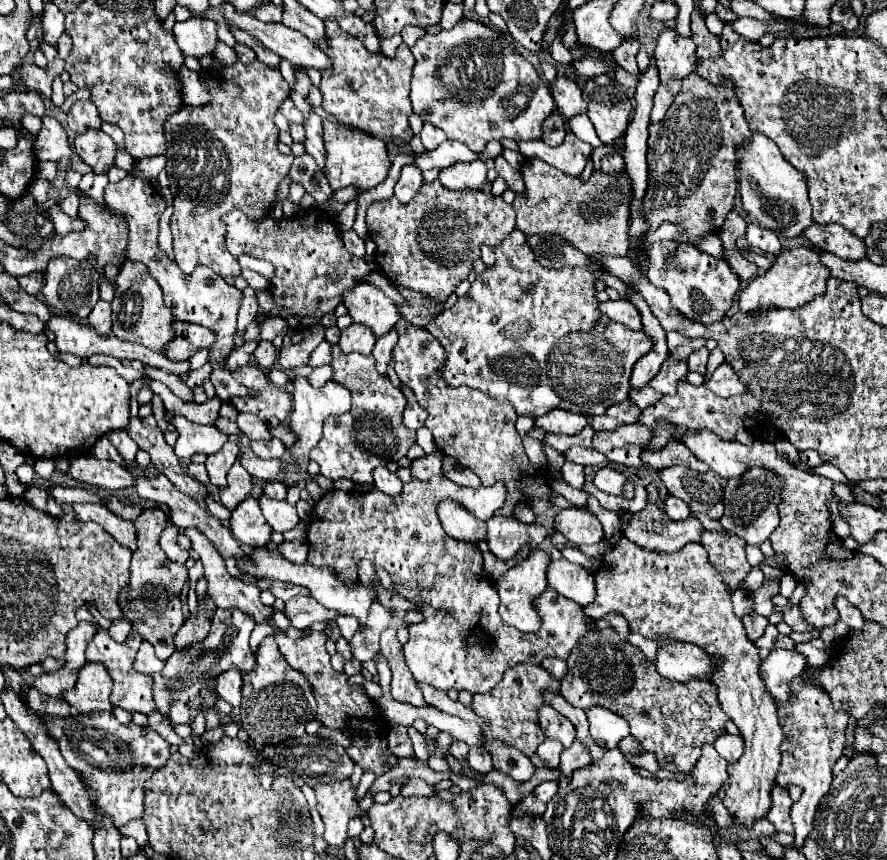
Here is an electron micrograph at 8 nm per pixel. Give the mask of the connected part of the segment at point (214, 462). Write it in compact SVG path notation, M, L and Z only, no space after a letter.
M227 441L223 445L223 449L219 449L217 453L211 453L207 455L207 461L205 461L205 467L207 467L207 473L209 473L209 481L223 489L227 487L227 471L231 469L231 465L235 463L237 459L237 453L239 453L239 447L233 443L233 441Z

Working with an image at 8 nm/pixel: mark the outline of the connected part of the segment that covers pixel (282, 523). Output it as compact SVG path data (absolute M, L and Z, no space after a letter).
M261 497L259 499L263 515L267 519L267 523L273 527L273 531L277 533L285 533L289 529L293 529L299 523L295 505L289 505L287 501L277 501L277 499L269 499L269 497Z

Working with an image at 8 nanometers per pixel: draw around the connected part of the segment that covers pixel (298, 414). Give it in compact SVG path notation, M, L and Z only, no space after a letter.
M297 377L293 381L293 389L295 389L293 391L293 411L291 411L289 427L299 439L291 449L287 449L287 453L295 459L305 459L309 455L309 451L315 447L315 443L321 439L323 421L329 415L341 415L351 409L351 391L347 391L343 385L339 385L335 381L327 381L323 387L313 387L307 381L307 377Z

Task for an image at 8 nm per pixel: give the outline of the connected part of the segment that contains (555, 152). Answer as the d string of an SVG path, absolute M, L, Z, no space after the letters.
M573 133L565 137L565 141L559 147L549 147L541 139L539 141L521 141L518 143L519 153L523 157L539 157L545 163L553 165L555 169L579 177L583 173L583 167L587 163L587 157L591 155L591 145L577 139Z

